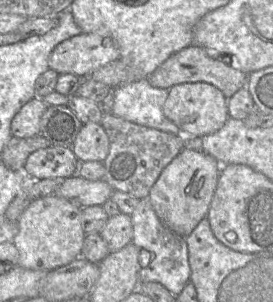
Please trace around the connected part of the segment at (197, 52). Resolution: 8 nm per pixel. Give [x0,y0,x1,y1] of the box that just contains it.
[148,44,248,99]

